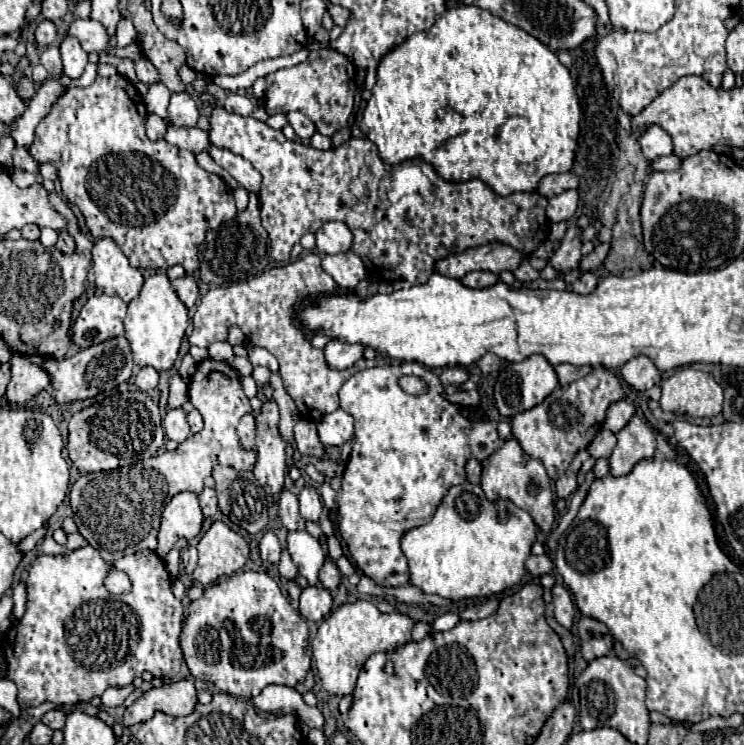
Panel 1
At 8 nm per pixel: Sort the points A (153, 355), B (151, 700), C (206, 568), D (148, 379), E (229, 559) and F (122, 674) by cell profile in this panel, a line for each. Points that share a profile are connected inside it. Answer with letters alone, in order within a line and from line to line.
A
B
C E
D
F

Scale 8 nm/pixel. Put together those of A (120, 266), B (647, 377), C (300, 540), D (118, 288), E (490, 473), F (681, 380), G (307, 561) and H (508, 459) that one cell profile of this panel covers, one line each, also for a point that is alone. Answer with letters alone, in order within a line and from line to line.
A D
B
C G
E H
F

